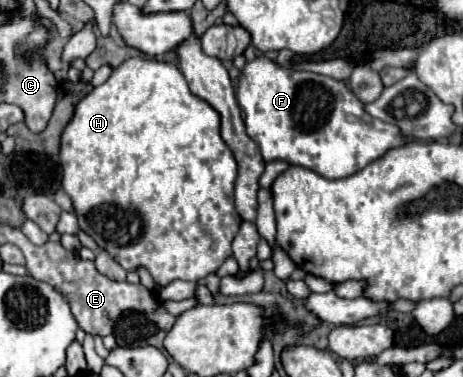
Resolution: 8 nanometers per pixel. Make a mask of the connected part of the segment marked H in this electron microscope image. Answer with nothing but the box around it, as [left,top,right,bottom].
[60,58,242,286]

